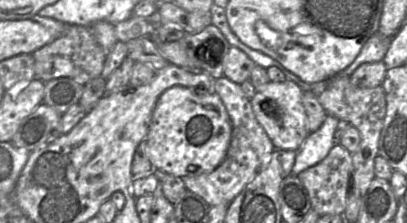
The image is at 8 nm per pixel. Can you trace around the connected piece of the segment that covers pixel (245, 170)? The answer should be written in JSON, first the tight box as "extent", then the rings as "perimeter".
{"extent":[182,76,275,206],"perimeter":[[[222,76],[215,80],[214,92],[220,96],[231,121],[232,133],[227,154],[213,171],[182,178],[186,190],[199,195],[210,206],[229,205],[245,186],[256,177],[275,150],[271,139],[257,121],[250,99],[246,97],[240,84]]]}

